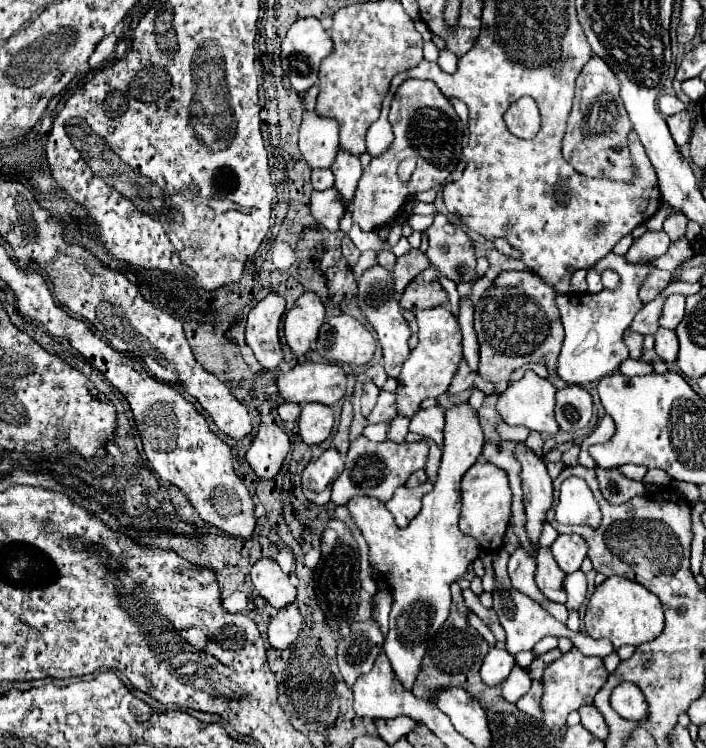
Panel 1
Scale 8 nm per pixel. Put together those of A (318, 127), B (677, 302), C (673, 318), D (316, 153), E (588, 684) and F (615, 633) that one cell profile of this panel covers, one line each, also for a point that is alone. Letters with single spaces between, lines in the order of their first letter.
A D
B C
E
F

